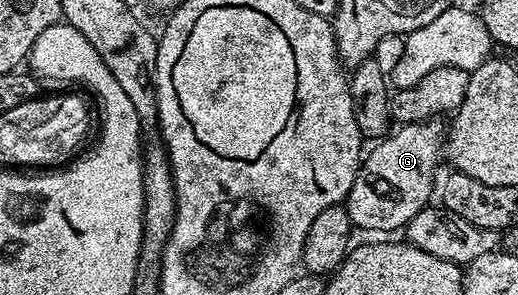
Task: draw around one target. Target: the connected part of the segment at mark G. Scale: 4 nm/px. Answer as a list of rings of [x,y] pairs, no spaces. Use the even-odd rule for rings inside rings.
[[[437,117],[428,121],[406,122],[406,127],[399,128],[397,132],[394,130],[388,137],[374,142],[377,144],[370,151],[368,148],[343,204],[354,228],[400,232],[411,221],[411,217],[415,217],[415,213],[430,206],[429,194],[435,191],[433,170],[437,162],[443,159],[441,123],[442,120]]]

